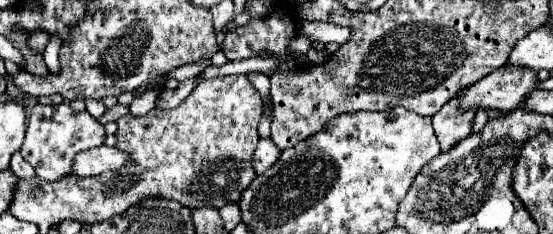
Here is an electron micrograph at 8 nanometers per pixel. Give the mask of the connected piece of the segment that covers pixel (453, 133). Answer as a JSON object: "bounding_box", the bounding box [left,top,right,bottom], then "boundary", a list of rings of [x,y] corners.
{"bounding_box":[432,92,476,150],"boundary":[[[462,92],[458,96],[454,96],[450,102],[446,102],[442,106],[442,110],[438,110],[432,116],[434,132],[436,132],[436,138],[438,138],[442,150],[452,148],[458,140],[466,138],[472,132],[476,108],[468,108],[466,112],[458,112],[460,102],[462,102]]]}

